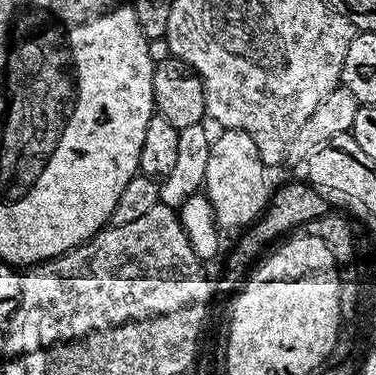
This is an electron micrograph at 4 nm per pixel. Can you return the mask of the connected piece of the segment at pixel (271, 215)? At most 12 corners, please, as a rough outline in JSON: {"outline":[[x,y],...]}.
{"outline":[[308,181],[285,182],[240,231],[222,284],[240,287],[274,243],[330,213]]}

